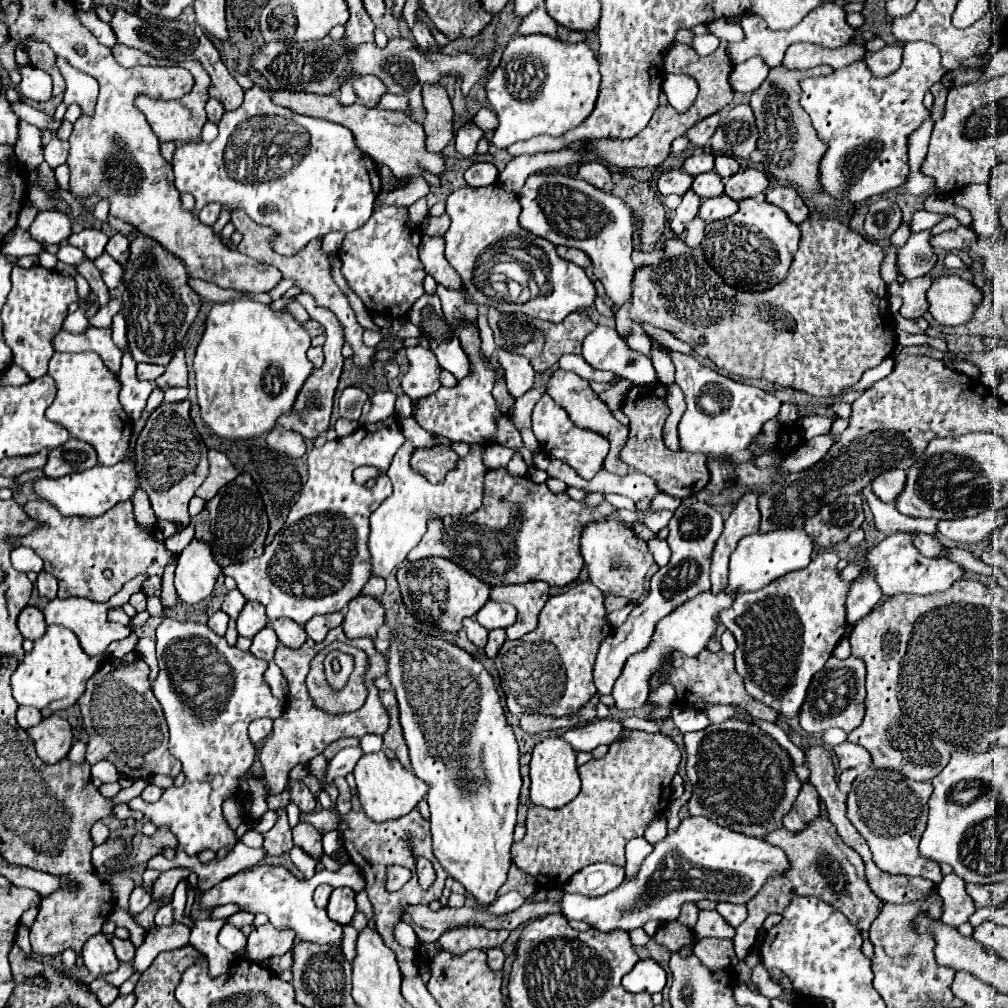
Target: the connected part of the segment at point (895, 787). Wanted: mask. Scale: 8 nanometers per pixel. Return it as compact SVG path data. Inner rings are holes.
M868 768L852 782L848 794L848 820L866 838L876 866L890 874L922 876L940 884L942 874L936 862L918 854L918 842L928 820L928 798L932 794L930 782L914 782L894 770Z

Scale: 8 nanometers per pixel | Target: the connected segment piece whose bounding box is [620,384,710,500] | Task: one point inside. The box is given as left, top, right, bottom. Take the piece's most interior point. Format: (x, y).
(676, 473)

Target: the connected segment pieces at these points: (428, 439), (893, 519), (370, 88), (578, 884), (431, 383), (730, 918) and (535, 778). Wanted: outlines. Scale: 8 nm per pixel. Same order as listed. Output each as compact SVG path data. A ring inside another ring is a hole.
M412 416L400 418L400 430L404 438L410 440L414 446L434 446L434 434L422 430Z
M870 488L862 490L862 496L868 500L870 510L874 514L874 526L884 534L892 536L894 532L924 532L930 536L938 536L937 520L920 520L920 518L910 518L904 516L896 510L894 504L884 504L880 502Z
M360 76L354 80L354 92L360 100L366 102L366 106L374 106L378 98L386 92L386 86L378 76Z
M590 864L572 876L564 884L564 890L596 898L618 888L622 882L624 882L624 868L612 864Z
M410 346L408 362L410 362L410 370L402 376L402 390L412 398L412 402L440 388L440 380L438 380L440 366L436 362L436 356L428 348Z
M720 902L716 906L716 910L724 916L724 920L730 924L730 926L740 926L744 920L746 920L746 906L740 906L740 904L730 904L730 902Z
M546 738L532 750L530 762L530 802L544 808L562 808L580 792L580 778L576 770L576 752L562 738Z

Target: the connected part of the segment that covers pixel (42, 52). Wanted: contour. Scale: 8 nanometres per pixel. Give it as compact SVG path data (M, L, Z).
M30 38L24 42L24 46L26 46L28 58L30 58L30 66L48 72L52 76L52 82L54 82L54 96L62 94L66 84L64 84L60 70L56 68L56 54L52 52L52 48L44 42L36 42L36 40L30 40Z

